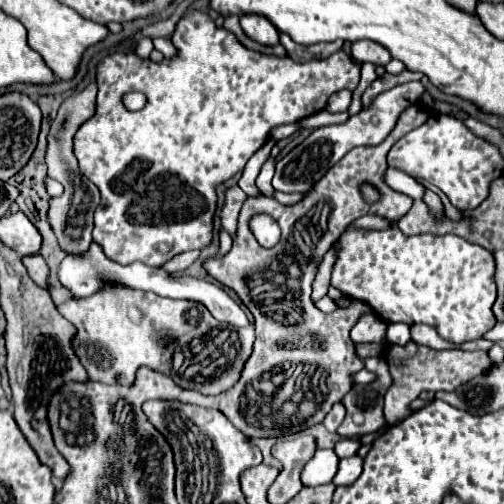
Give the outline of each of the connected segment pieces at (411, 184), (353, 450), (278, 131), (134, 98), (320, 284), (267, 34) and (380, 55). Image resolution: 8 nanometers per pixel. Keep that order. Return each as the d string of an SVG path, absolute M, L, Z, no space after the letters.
M389 167L385 173L384 179L387 185L390 185L392 189L410 195L410 197L416 199L416 201L424 197L424 185L416 183L410 175L406 175L403 171Z
M340 439L340 441L336 443L334 451L336 451L336 455L342 459L342 457L352 457L352 455L356 455L360 447L362 447L360 439Z
M295 122L294 124L281 125L271 130L270 137L275 140L281 140L290 137L293 133L297 132L298 129L298 122Z
M128 93L124 95L123 103L129 111L138 111L141 110L146 104L146 95L144 93Z
M338 241L330 247L330 251L324 255L324 259L322 259L320 267L318 267L318 275L316 275L314 285L312 285L312 301L318 301L318 299L322 299L328 293L332 265L336 263L336 245L338 245Z
M244 15L240 17L240 25L244 33L260 43L260 45L278 45L278 29L272 27L272 23L262 15Z
M356 41L356 43L352 43L352 57L358 63L374 63L374 65L382 65L382 67L392 59L388 49L374 43L374 41Z

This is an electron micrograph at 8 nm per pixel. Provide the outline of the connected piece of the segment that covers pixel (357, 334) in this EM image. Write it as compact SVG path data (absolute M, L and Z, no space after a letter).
M368 311L360 317L358 325L354 325L354 329L350 331L350 338L354 343L382 341L380 329L384 329L384 323L372 311Z

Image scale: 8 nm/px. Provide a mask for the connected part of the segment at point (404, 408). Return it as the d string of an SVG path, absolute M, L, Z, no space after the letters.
M411 340L406 345L395 345L394 343L386 345L385 359L390 375L392 375L392 385L384 396L383 413L390 425L396 425L410 415L408 403L414 401L422 391L454 391L460 385L468 383L470 379L482 373L488 373L492 367L492 361L486 351L462 351L462 349L436 351L436 349L416 344Z

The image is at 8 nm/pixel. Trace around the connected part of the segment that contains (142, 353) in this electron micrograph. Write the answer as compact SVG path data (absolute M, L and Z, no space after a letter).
M110 287L92 297L72 299L58 311L78 329L74 351L90 379L106 385L132 385L140 367L168 373L176 345L186 345L192 337L200 337L200 333L218 325L208 309L196 301L168 299L126 287Z

